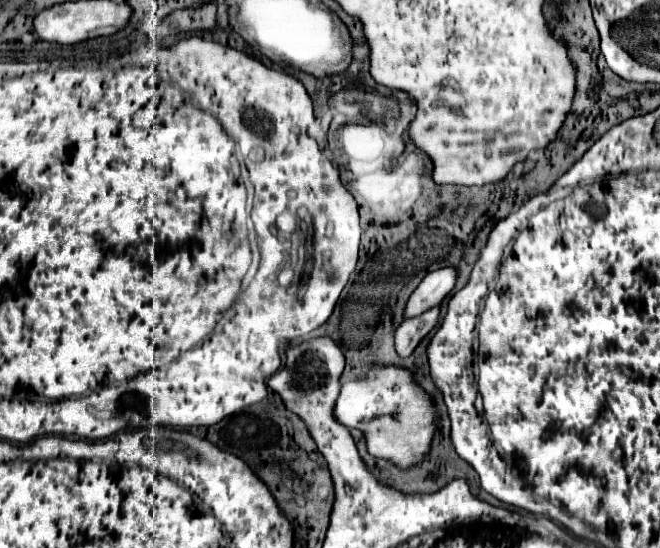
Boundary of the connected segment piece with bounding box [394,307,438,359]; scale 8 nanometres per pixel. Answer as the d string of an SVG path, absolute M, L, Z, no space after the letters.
M432 307L430 311L414 317L414 319L406 319L402 321L402 325L394 331L394 347L396 353L406 359L412 355L412 351L416 349L416 345L422 341L422 337L426 333L432 331L432 327L438 321L438 307Z

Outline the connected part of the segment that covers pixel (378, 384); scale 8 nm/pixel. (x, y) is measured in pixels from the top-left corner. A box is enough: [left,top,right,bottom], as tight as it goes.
[334,367,438,469]

